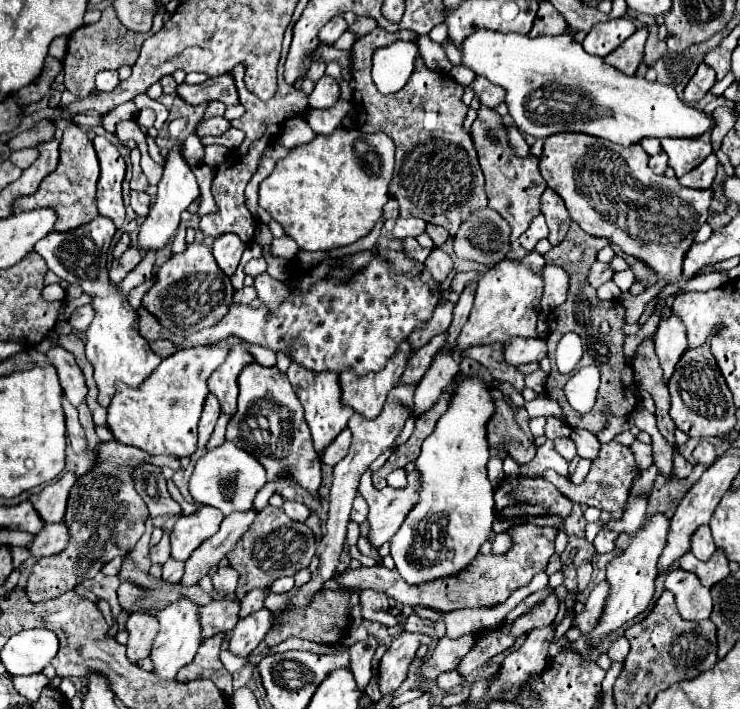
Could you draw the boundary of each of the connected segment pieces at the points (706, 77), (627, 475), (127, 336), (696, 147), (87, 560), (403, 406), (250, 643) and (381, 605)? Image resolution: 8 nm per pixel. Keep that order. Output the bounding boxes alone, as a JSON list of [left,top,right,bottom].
[[684,62,716,104],[544,442,638,518],[34,216,162,408],[660,132,712,176],[26,442,180,602],[290,382,416,606],[230,608,272,658],[360,590,399,627]]

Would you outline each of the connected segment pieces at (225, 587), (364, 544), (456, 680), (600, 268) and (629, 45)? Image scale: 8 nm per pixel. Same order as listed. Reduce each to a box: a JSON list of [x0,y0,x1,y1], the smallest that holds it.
[[212,566,238,596],[357,536,382,565],[436,669,465,690],[588,262,614,286],[604,26,648,76]]

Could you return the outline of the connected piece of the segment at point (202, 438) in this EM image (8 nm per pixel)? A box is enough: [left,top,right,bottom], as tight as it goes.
[198,394,220,448]

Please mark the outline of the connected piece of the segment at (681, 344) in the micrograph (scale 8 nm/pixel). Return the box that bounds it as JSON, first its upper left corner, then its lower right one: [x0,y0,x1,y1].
[654,312,688,382]

